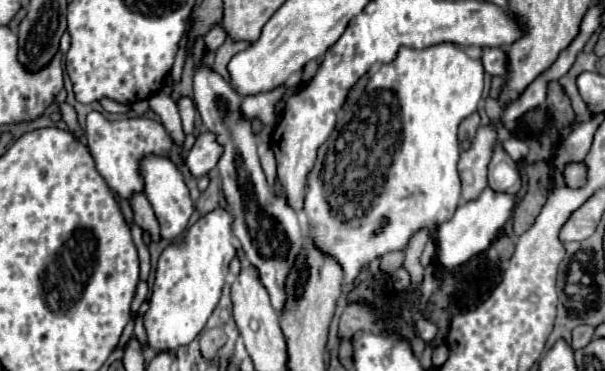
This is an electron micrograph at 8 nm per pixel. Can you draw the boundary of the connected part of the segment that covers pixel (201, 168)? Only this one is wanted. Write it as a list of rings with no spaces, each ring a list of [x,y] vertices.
[[[204,131],[198,135],[194,147],[186,155],[186,167],[190,169],[194,179],[200,179],[202,175],[210,173],[218,159],[222,155],[222,147],[216,145],[216,135],[210,131]]]

